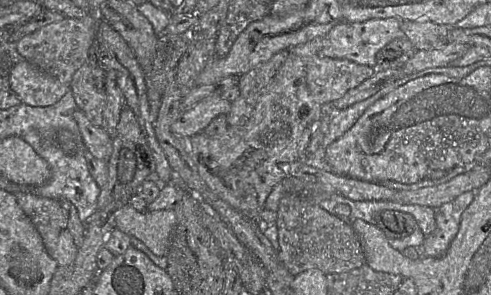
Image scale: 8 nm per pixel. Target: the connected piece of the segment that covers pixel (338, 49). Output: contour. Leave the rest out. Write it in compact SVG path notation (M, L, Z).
M378 18L364 22L341 22L336 24L325 36L320 56L347 59L358 64L377 68L377 53L389 42L406 37L400 28L398 18Z

